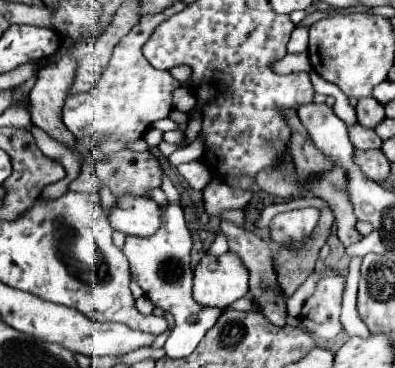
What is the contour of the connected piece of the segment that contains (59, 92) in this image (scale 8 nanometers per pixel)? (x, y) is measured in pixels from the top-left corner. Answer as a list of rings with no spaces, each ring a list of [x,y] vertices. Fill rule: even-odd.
[[[71,56],[57,58],[55,62],[51,62],[47,68],[43,68],[39,72],[37,84],[33,86],[33,90],[29,94],[29,100],[31,100],[31,122],[35,126],[39,126],[43,132],[47,132],[53,140],[61,142],[63,146],[67,146],[71,150],[77,150],[75,136],[71,136],[71,132],[65,128],[65,124],[61,120],[61,108],[63,108],[65,98],[67,98],[67,92],[69,92],[69,88],[73,84],[75,68],[77,68],[77,60],[75,58],[71,58]]]

